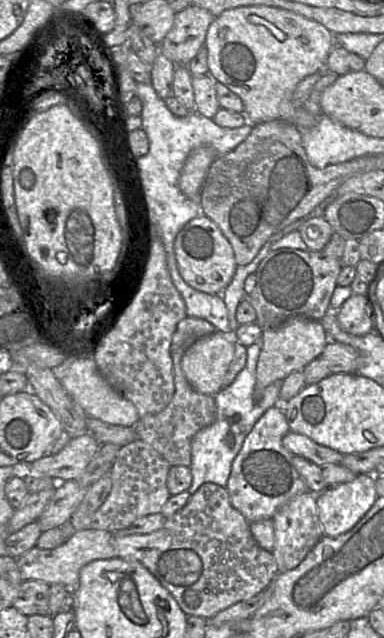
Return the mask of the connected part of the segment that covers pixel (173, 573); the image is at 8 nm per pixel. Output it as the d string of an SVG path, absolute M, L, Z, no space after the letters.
M214 483L202 484L199 489L193 495L191 495L190 499L184 507L178 510L171 517L165 519L163 526L159 530L150 534L142 535L114 535L114 548L117 552L117 557L120 557L124 560L139 562L145 568L147 568L149 572L161 583L161 585L170 592L182 611L187 616L199 616L206 620L209 620L218 612L227 609L228 607L238 602L248 600L256 596L258 593L264 591L279 573L273 553L261 548L258 545L250 532L249 522L236 508L233 507L226 488Z

